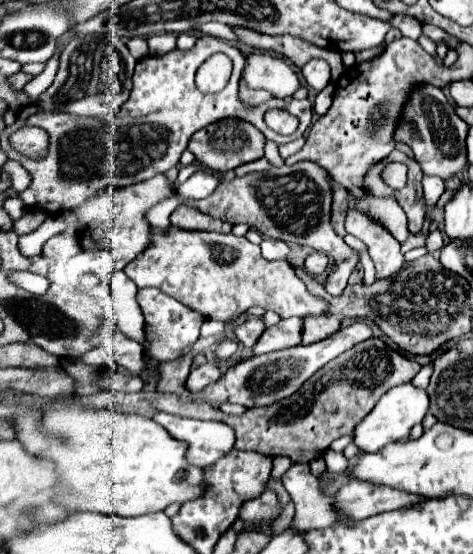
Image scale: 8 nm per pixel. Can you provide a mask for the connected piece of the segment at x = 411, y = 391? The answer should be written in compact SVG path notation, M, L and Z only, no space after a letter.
M404 382L404 384L398 384L398 386L390 388L378 400L374 410L356 426L354 444L360 446L362 452L378 452L390 442L398 442L398 440L408 438L410 428L414 424L420 424L424 420L424 416L428 414L428 406L430 406L430 400L428 400L426 390L414 386L412 382Z

